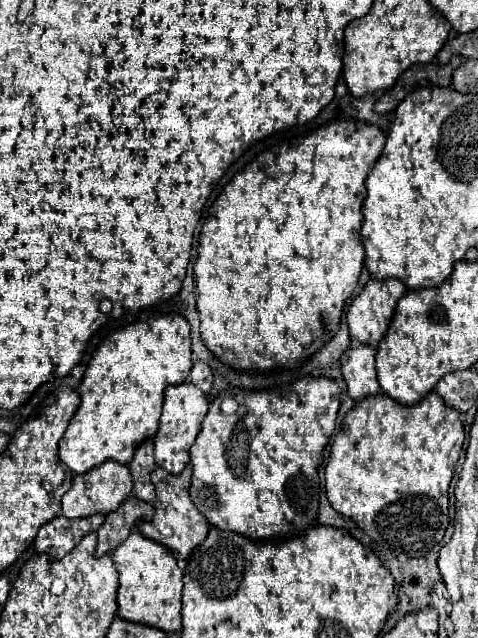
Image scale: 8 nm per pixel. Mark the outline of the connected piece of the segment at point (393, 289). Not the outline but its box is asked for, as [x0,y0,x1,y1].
[349,280,405,348]

